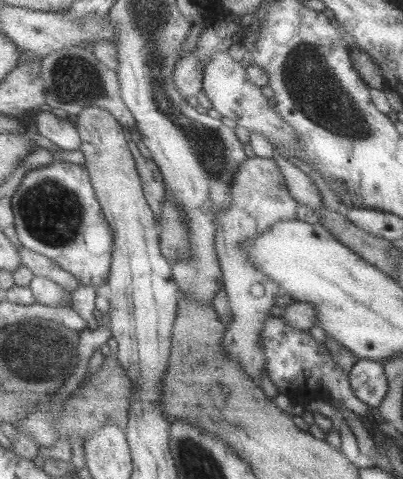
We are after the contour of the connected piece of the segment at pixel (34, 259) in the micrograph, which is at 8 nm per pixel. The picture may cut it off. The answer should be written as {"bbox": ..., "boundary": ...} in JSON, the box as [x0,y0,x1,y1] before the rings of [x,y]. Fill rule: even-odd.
{"bbox":[18,245,82,292],"boundary":[[[19,245],[18,248],[23,258],[23,265],[29,266],[36,276],[46,276],[53,279],[69,292],[81,285],[82,280],[79,280],[77,276],[65,270],[55,260],[51,260],[49,256],[29,250],[23,245]]]}

